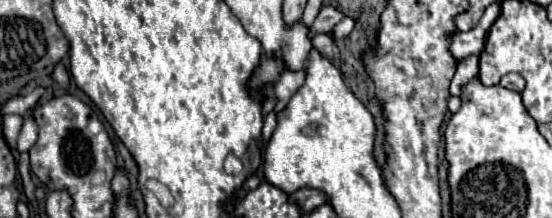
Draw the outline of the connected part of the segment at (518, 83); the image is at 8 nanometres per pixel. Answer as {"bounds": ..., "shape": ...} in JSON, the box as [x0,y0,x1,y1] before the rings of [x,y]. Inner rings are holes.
{"bounds":[501,74,525,92],"shape":[[[505,74],[501,78],[501,86],[507,90],[513,90],[513,92],[521,92],[521,90],[525,90],[525,80],[521,78],[521,74]]]}

